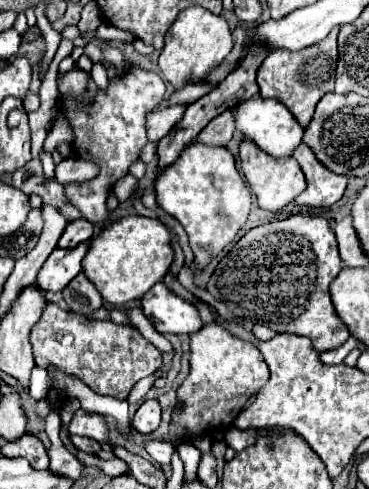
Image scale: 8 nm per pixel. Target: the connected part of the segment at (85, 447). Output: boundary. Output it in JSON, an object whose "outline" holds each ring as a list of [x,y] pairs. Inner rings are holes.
{"outline":[[[70,436],[72,444],[82,450],[82,452],[88,452],[88,454],[96,454],[102,450],[102,446],[98,442],[94,442],[92,438],[84,438],[84,436]]]}

